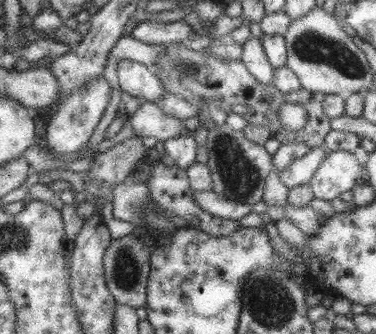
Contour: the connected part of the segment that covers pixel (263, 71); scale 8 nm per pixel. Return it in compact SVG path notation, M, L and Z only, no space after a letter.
M250 36L249 39L244 41L241 49L243 52L240 60L248 70L248 73L262 85L271 84L275 69L269 64L262 45L260 45L260 40Z

